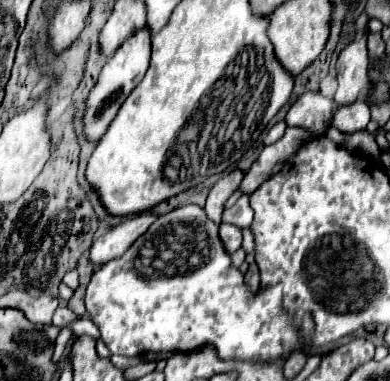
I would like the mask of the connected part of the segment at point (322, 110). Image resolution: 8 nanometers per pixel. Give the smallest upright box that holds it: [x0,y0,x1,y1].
[286,92,336,132]

